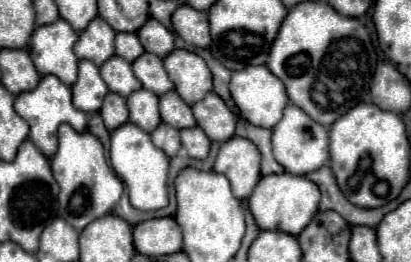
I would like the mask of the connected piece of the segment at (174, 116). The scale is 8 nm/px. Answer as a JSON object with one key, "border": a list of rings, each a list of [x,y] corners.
{"border":[[[168,91],[164,95],[160,95],[160,117],[164,123],[176,127],[176,129],[186,129],[186,127],[194,127],[196,119],[192,115],[190,105],[186,105],[176,91]]]}

